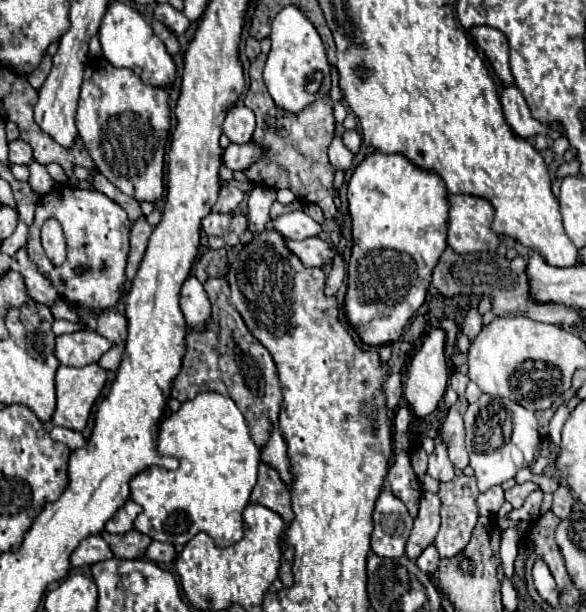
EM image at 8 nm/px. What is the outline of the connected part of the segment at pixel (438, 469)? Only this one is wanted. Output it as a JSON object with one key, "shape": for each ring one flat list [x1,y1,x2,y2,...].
{"shape":[[436,438,436,448,434,448,434,452,430,454,430,460,428,460,428,474,432,478,436,478,438,482,448,482,456,474,454,464,450,464,450,458,448,458,446,444,440,438]]}

